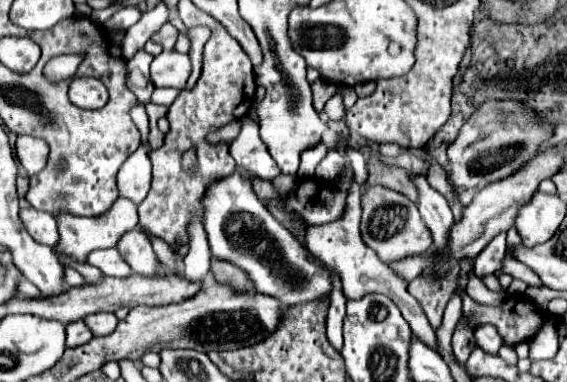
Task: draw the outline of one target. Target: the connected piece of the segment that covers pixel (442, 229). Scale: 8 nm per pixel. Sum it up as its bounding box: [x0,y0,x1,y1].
[410,175,454,245]

